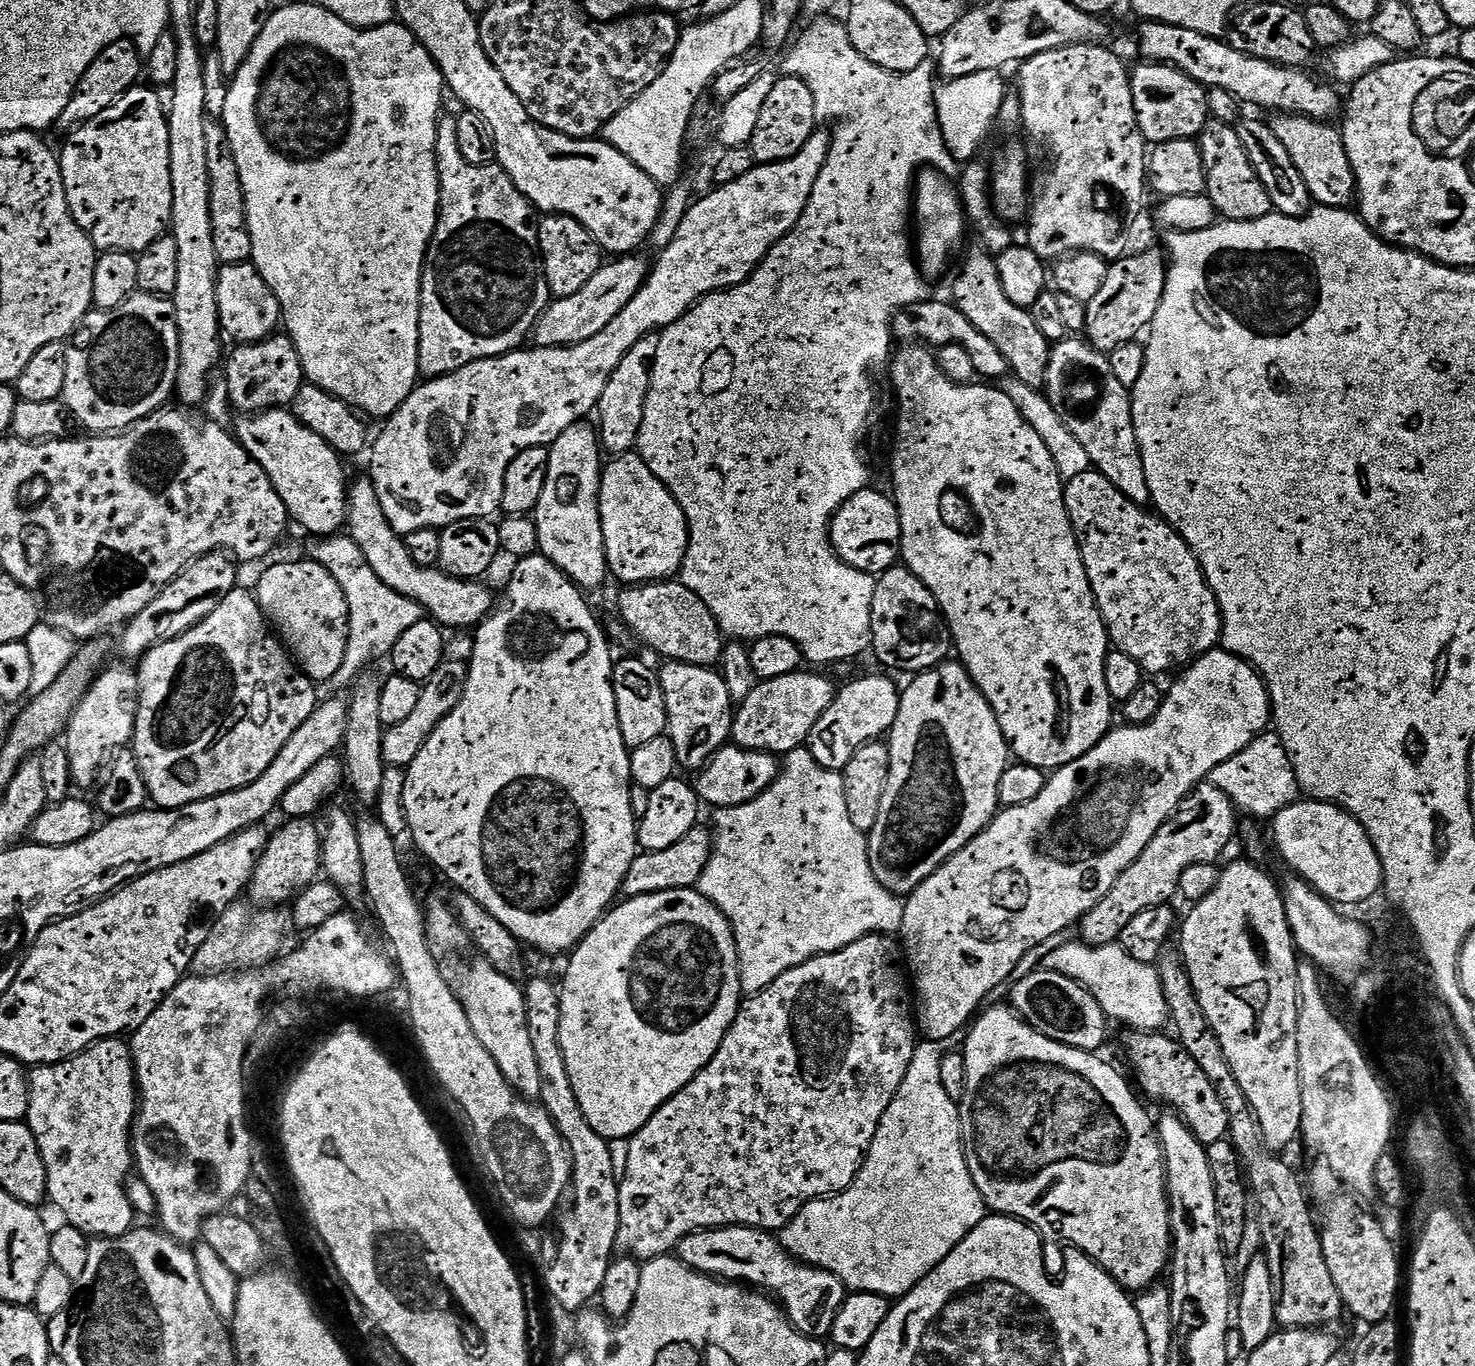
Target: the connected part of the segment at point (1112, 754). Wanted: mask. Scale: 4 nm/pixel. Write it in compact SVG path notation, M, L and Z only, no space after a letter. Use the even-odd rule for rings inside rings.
M1213 650L1206 653L1205 656L1197 656L1177 676L1180 677L1173 682L1172 689L1167 689L1162 706L1152 721L1148 724L1128 724L1123 726L1124 728L1113 727L1089 752L1082 754L1077 760L1072 760L1061 768L1055 769L1045 779L1044 789L1032 801L997 811L987 828L983 828L966 847L955 852L938 871L930 874L930 878L926 878L926 882L918 885L912 891L912 895L904 900L902 948L906 953L906 964L910 969L911 979L914 981L914 1019L919 1031L923 1035L925 1032L928 1035L925 1037L929 1041L945 1042L944 1040L950 1039L960 1027L963 1029L969 1023L968 1018L977 1015L978 1009L981 1007L979 1004L1003 980L1011 981L1013 979L1012 971L1019 966L1020 959L1027 954L1028 948L1050 939L1051 936L1058 935L1059 932L1066 931L1072 923L1075 925L1116 885L1117 878L1140 856L1142 850L1154 838L1154 834L1164 825L1165 820L1180 807L1184 797L1197 784L1207 781L1216 766L1234 758L1269 727L1272 720L1272 700L1268 697L1268 687L1264 685L1264 679L1260 677L1259 672L1242 657L1236 656L1232 652Z

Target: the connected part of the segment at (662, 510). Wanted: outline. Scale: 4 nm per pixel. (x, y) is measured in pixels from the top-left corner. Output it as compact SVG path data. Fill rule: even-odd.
M625 454L609 461L603 465L600 478L600 521L609 573L613 577L616 575L624 586L650 584L675 577L683 569L684 556L688 552L688 519L682 506L640 455Z

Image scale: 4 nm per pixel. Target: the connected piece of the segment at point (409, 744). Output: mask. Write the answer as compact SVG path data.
M445 658L438 666L438 670L430 677L423 681L418 698L418 706L411 711L406 718L406 722L398 722L391 725L384 733L384 763L391 766L392 764L400 770L407 769L409 764L418 758L422 746L434 734L437 724L442 723L446 717L458 706L458 702L464 693L464 683L468 681L468 664L465 661L452 660Z

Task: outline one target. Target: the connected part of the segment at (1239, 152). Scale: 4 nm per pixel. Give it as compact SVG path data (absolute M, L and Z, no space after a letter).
M1209 123L1198 143L1208 179L1206 194L1224 220L1257 220L1273 215L1270 194L1266 194L1266 186L1262 186L1262 178L1258 178L1233 125Z

